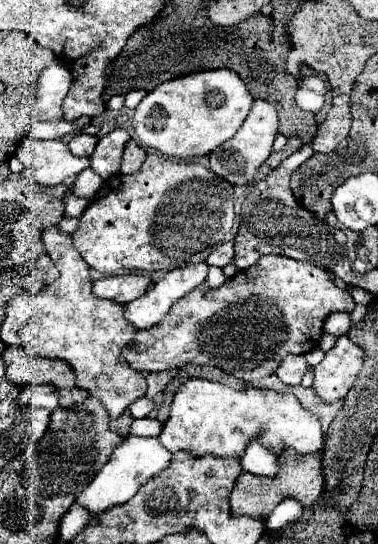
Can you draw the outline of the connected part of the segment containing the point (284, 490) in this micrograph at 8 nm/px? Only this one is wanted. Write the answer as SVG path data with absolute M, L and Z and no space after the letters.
M287 451L279 457L279 473L275 477L253 477L251 473L243 473L231 493L231 511L233 513L249 513L251 517L265 521L275 505L285 497L299 499L305 507L317 503L317 499L325 491L325 475L323 475L323 453L313 455L289 455Z

